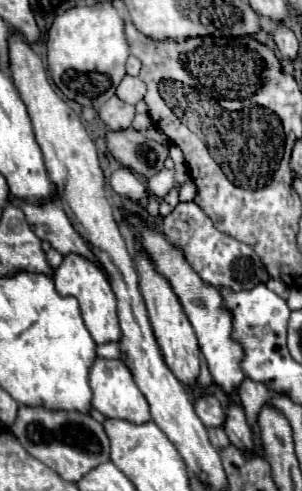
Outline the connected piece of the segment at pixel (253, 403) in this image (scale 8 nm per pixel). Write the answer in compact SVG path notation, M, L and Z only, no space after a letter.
M246 379L246 381L240 385L240 389L238 389L238 397L240 397L242 405L244 405L246 419L248 419L248 423L250 423L252 427L256 425L256 415L258 415L258 411L262 409L262 405L264 405L268 399L272 399L272 397L282 397L282 395L284 395L284 393L278 393L278 391L266 387L264 383L256 383L256 381L252 381L252 379Z

